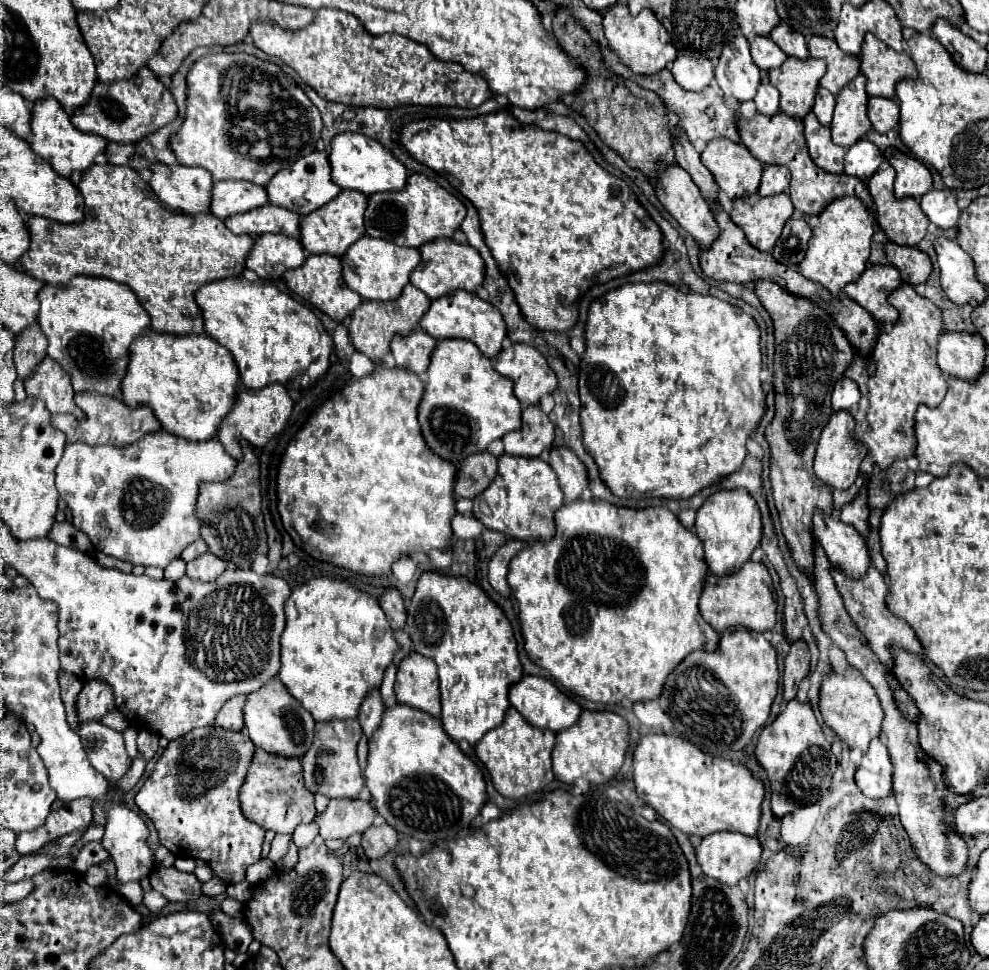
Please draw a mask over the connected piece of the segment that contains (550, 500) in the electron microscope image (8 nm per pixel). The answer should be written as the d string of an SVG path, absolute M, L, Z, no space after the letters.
M499 456L499 468L485 492L475 496L473 516L487 528L515 540L547 540L555 530L553 514L563 504L563 492L551 466L541 458Z

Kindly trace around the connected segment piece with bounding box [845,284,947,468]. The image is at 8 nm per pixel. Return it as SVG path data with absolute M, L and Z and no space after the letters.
M901 284L887 298L897 308L899 320L889 328L881 330L869 358L855 354L845 376L857 382L861 400L855 416L855 442L863 444L879 468L887 468L895 458L909 458L915 454L915 432L913 416L917 406L937 406L947 394L947 382L935 362L935 342L943 332L943 318L933 302L917 294L911 284Z

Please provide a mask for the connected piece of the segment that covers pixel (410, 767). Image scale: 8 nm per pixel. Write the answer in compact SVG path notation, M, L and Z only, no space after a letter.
M405 704L385 708L381 726L373 732L367 746L365 786L371 792L379 816L397 832L443 846L457 840L461 828L467 828L473 818L479 816L487 800L483 774L479 766L447 738L441 722L431 714Z

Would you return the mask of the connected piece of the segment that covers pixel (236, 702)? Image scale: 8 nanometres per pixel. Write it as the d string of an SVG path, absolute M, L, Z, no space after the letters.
M233 696L227 700L215 716L215 726L237 732L243 728L243 696Z

